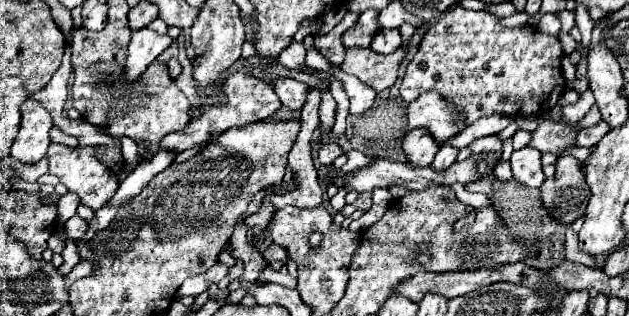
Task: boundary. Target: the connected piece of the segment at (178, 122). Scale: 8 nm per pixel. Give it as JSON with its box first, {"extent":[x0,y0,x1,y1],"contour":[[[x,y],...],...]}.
{"extent":[101,62,189,160],"contour":[[[153,62],[145,76],[143,76],[143,82],[139,84],[145,88],[145,92],[151,94],[151,102],[145,104],[145,106],[139,106],[139,108],[127,108],[123,106],[123,112],[127,112],[125,116],[117,116],[117,118],[111,118],[107,120],[101,130],[113,138],[119,138],[119,136],[131,136],[137,146],[139,146],[139,156],[149,160],[153,154],[159,152],[159,140],[169,134],[169,132],[177,132],[177,130],[183,130],[189,122],[189,100],[187,96],[175,86],[175,82],[167,76],[167,64],[165,62]]]}

